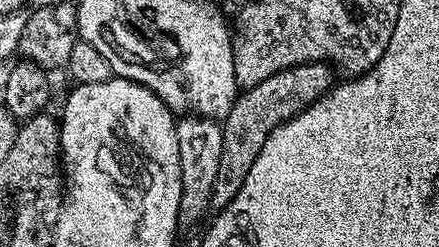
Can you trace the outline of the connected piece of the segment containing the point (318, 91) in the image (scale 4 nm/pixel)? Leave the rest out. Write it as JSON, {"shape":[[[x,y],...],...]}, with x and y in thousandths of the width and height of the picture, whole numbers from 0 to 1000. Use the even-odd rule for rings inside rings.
{"shape":[[[692,255],[663,279],[645,279],[608,328],[590,328],[590,344],[556,356],[542,381],[535,425],[526,425],[526,457],[503,498],[508,538],[508,623],[499,632],[499,700],[485,753],[483,834],[501,846],[554,765],[554,733],[563,733],[563,700],[572,700],[572,668],[581,668],[581,636],[590,636],[590,603],[617,555],[622,526],[645,506],[656,482],[697,449],[718,409],[727,409],[761,348],[761,275],[747,255]]]}

